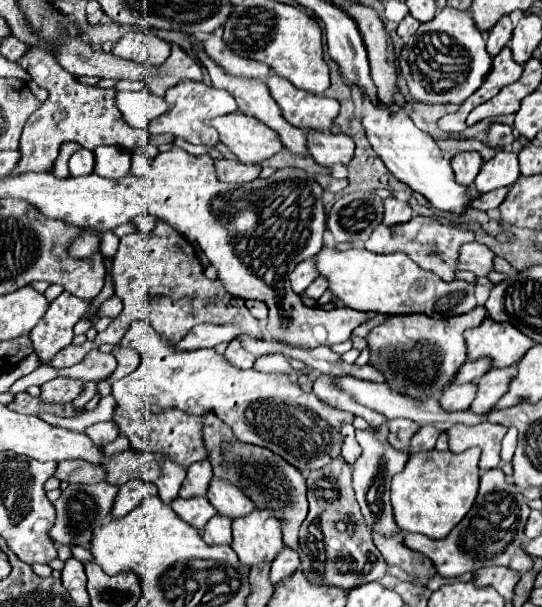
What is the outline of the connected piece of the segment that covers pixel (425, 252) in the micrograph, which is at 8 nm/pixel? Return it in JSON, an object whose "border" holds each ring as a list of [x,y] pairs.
{"border":[[[412,216],[408,222],[400,226],[384,226],[380,224],[372,236],[366,240],[366,250],[374,254],[390,254],[390,252],[404,252],[408,254],[420,268],[434,272],[444,282],[456,280],[456,262],[460,254],[460,246],[474,240],[474,232],[468,228],[452,226],[452,224],[440,224],[436,218],[430,216]]]}

